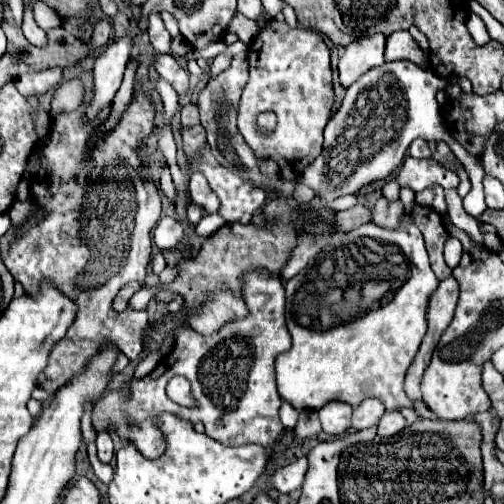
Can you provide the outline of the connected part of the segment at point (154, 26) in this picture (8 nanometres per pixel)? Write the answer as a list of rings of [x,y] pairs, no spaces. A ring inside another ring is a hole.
[[[151,13],[151,15],[149,15],[149,27],[147,27],[147,33],[149,33],[149,39],[151,39],[153,47],[155,47],[159,53],[171,55],[171,49],[169,49],[171,35],[167,33],[167,29],[165,29],[163,19],[161,19],[159,13]]]

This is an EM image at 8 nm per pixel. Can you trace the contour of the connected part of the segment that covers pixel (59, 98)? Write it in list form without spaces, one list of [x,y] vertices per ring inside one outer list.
[[[77,79],[61,83],[61,87],[55,91],[55,97],[51,101],[51,117],[55,117],[59,111],[73,111],[83,101],[81,83]]]

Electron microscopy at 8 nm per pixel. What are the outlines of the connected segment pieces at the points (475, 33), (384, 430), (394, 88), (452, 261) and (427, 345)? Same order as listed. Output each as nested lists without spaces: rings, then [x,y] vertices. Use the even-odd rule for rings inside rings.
[[[471,15],[471,17],[469,17],[469,21],[467,21],[467,29],[469,29],[469,33],[471,33],[471,37],[475,39],[477,45],[485,45],[491,39],[485,23],[483,23],[481,17],[477,17],[477,15]]]
[[[391,411],[385,413],[379,421],[379,431],[377,435],[397,435],[399,431],[403,431],[407,427],[407,419],[399,413],[399,411]]]
[[[409,61],[383,63],[379,67],[369,69],[347,89],[341,109],[325,127],[323,153],[311,165],[307,165],[299,179],[313,187],[317,195],[325,199],[337,199],[347,193],[353,195],[371,181],[387,179],[403,163],[405,151],[417,137],[423,137],[425,141],[437,139],[445,141],[467,169],[473,187],[463,199],[463,207],[469,215],[479,219],[487,209],[483,201],[485,171],[481,163],[473,161],[469,153],[463,151],[463,147],[457,141],[453,141],[449,131],[445,129],[435,95],[441,89],[447,89],[447,85],[447,79],[441,79],[431,69],[423,69]]]
[[[449,235],[447,243],[445,243],[445,261],[447,261],[447,265],[449,265],[451,269],[455,269],[455,267],[459,265],[461,251],[463,251],[463,247],[461,247],[461,241],[459,241],[457,237]]]
[[[449,277],[445,279],[439,289],[435,291],[435,295],[431,297],[429,303],[429,329],[427,335],[421,343],[421,349],[411,365],[411,369],[407,371],[407,379],[405,379],[405,393],[411,401],[421,401],[421,375],[425,373],[425,367],[429,367],[429,359],[445,331],[445,327],[449,327],[451,319],[453,319],[453,311],[459,299],[459,283],[457,279]]]

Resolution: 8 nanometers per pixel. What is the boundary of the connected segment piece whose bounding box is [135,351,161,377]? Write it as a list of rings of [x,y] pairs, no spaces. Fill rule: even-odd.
[[[153,351],[151,355],[147,355],[147,357],[137,365],[135,377],[145,377],[145,375],[149,375],[149,373],[155,369],[155,365],[159,363],[159,359],[161,359],[161,353],[159,353],[159,351]]]

